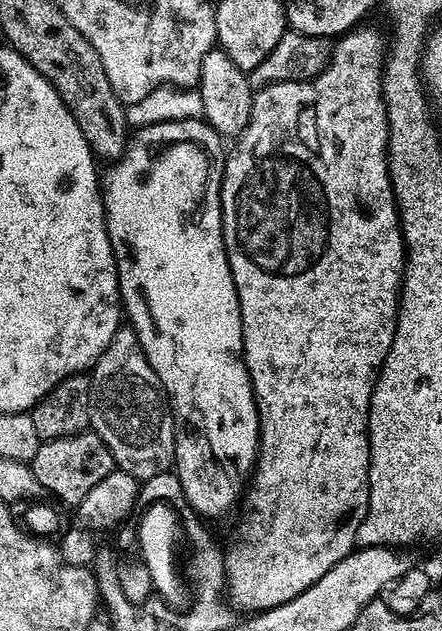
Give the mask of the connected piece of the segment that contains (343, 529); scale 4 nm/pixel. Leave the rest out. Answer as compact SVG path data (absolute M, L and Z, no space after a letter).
M353 29L337 38L334 48L331 50L328 66L321 75L315 75L312 79L305 79L295 83L272 83L268 87L259 88L252 97L252 116L248 122L248 128L235 140L236 148L227 152L224 160L224 180L220 186L220 212L224 214L224 244L230 261L230 273L234 277L234 285L238 293L238 301L242 309L242 337L244 338L244 364L248 370L248 376L252 382L252 391L256 395L256 411L260 414L260 445L256 452L254 470L250 475L250 482L242 495L242 507L244 512L240 515L240 524L236 527L236 536L232 544L227 545L224 554L224 577L226 580L226 595L236 607L248 611L244 613L259 613L268 611L271 607L282 605L294 597L298 597L310 585L314 585L325 575L330 568L338 565L357 546L356 534L360 523L368 512L368 410L370 409L370 397L376 384L376 377L380 373L380 366L386 361L386 353L390 353L390 345L394 341L396 332L396 313L398 310L398 296L400 293L400 280L404 274L404 235L400 231L400 215L396 212L396 198L390 185L388 176L388 122L386 121L386 109L384 98L380 92L380 77L384 67L384 43L372 31L360 31Z

